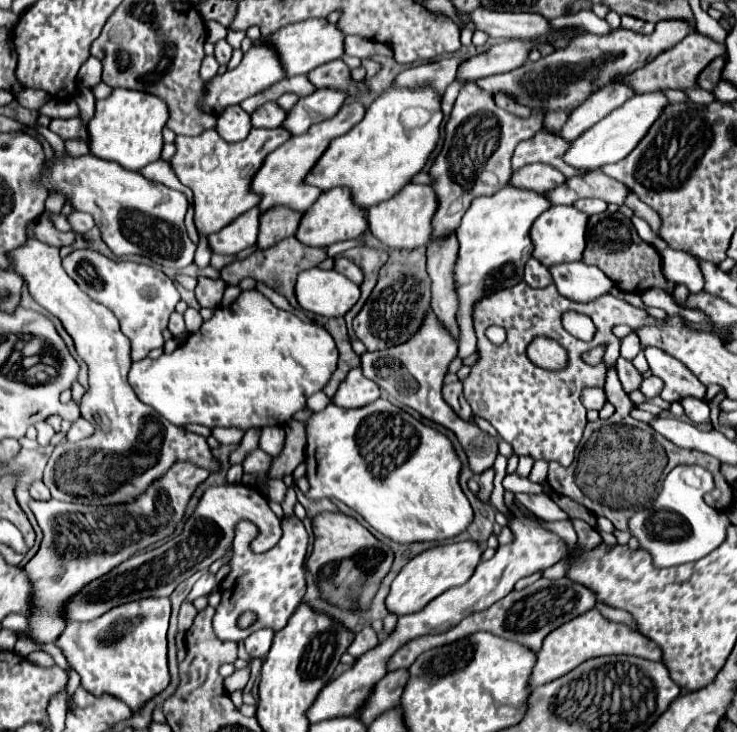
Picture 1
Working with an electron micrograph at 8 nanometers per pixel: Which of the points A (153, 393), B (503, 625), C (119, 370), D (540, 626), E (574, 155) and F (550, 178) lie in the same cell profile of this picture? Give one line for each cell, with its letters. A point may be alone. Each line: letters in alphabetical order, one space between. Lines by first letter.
A
B D
C
E
F

